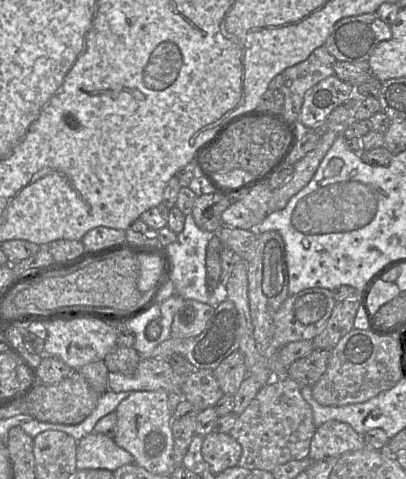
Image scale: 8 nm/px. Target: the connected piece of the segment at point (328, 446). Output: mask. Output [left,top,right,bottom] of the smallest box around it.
[309,421,367,462]

